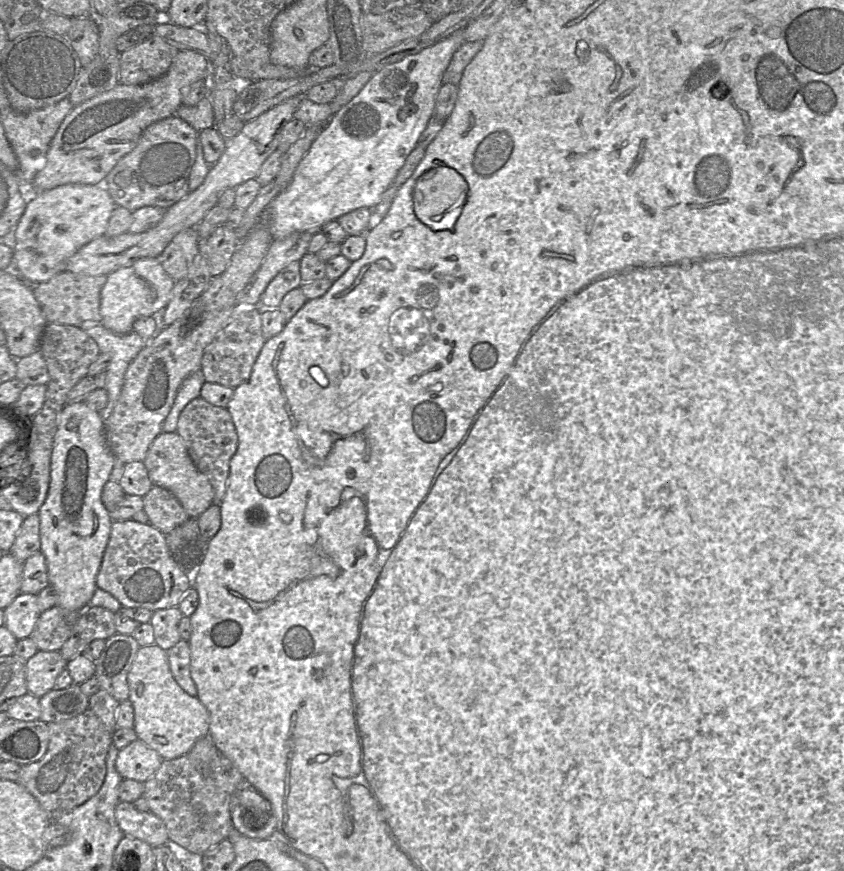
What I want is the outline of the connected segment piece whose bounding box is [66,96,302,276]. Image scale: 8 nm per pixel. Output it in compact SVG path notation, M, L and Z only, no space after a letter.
M302 96L291 97L246 122L242 130L225 142L225 150L213 164L203 183L182 200L169 207L163 219L153 228L138 234L126 233L109 237L99 236L80 248L68 261L66 271L89 276L108 276L119 268L144 258L158 258L171 240L182 230L196 227L206 213L217 205L223 191L257 177L264 161L274 152L284 125L294 118Z

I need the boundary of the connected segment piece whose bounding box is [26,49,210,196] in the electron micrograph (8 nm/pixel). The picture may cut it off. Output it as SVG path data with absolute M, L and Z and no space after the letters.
M182 49L178 51L178 53L176 54L171 63L169 70L162 77L142 85L125 85L122 83L118 83L113 89L103 92L77 106L74 106L71 112L63 120L56 135L54 136L47 153L47 163L45 167L41 171L39 171L35 176L33 182L31 183L31 189L30 189L33 191L29 194L26 192L27 196L30 196L32 193L44 192L66 184L102 185L104 183L104 179L114 168L114 166L118 163L118 161L135 148L141 134L148 126L157 121L175 115L175 112L177 111L179 106L182 105L182 89L200 79L205 78L209 73L210 73L210 62L206 58L206 56L204 56L198 51L190 49Z

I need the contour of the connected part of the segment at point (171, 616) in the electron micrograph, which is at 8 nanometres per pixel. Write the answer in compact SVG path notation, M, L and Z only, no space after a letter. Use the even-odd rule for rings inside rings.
M178 607L154 611L149 622L154 631L154 644L165 651L177 644L181 639L178 626L183 616Z

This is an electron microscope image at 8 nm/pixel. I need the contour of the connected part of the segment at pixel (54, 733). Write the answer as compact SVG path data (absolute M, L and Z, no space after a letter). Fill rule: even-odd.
M89 708L74 718L59 723L47 723L50 729L50 739L44 756L33 763L22 765L20 776L17 780L40 803L49 814L56 812L68 812L83 804L94 796L101 788L106 774L106 758L112 744L112 732Z

